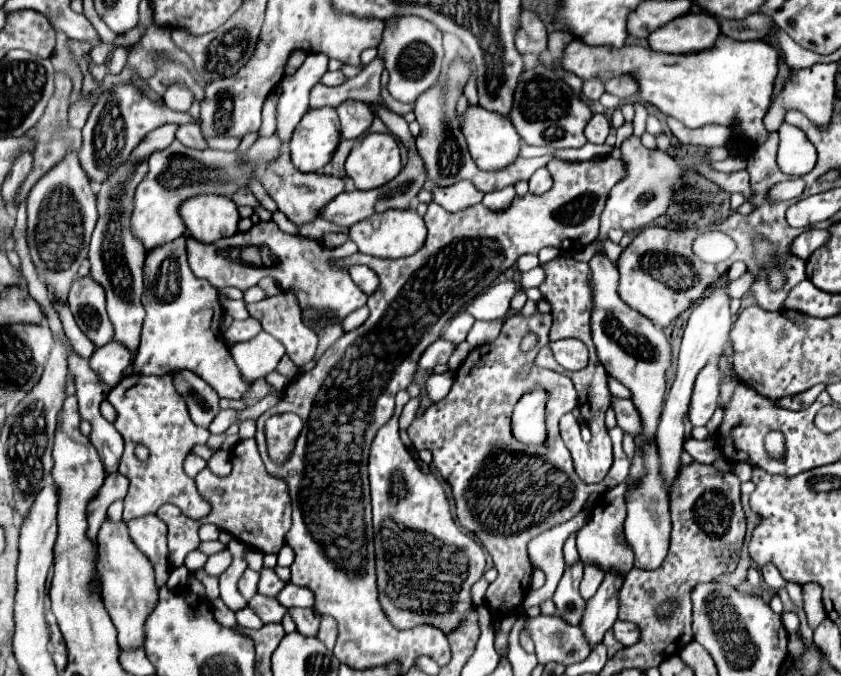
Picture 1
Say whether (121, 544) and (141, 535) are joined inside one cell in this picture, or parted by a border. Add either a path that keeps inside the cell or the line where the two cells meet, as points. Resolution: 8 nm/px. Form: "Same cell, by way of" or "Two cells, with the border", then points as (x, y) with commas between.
Two cells, with the border (127, 523), (131, 540), (149, 558), (153, 565), (158, 589)

